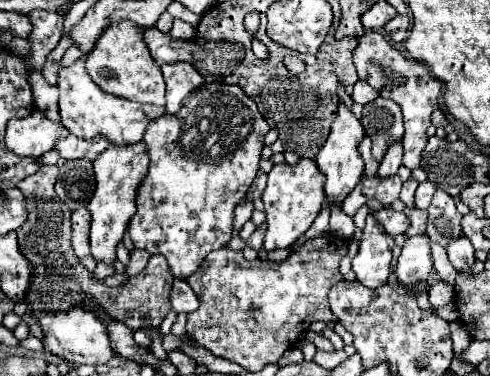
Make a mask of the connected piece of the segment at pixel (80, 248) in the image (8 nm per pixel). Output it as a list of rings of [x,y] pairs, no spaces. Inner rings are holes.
[[[80,207],[72,213],[72,247],[78,255],[78,261],[94,273],[96,263],[90,257],[90,245],[88,245],[88,231],[90,231],[90,213],[86,207]]]

